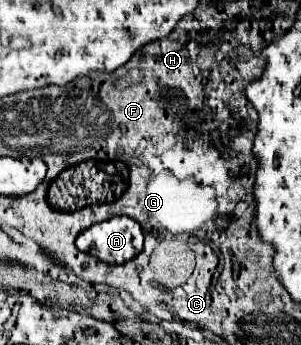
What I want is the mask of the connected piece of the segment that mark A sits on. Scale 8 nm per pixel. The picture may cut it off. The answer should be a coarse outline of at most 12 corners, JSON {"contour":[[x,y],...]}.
{"contour":[[131,217],[85,229],[77,249],[103,263],[127,263],[143,251]]}

